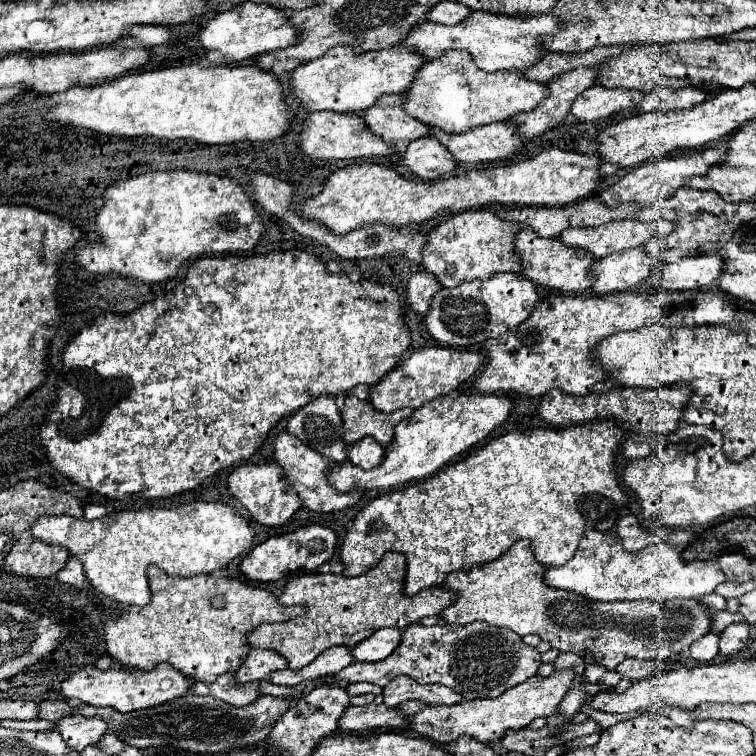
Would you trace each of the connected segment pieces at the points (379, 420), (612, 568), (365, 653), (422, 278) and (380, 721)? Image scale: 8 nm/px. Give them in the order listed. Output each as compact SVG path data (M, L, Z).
M346 397L342 419L344 419L344 441L348 445L360 441L362 437L374 437L382 447L388 447L394 441L394 427L398 421L412 415L412 409L398 409L392 413L382 413L374 409L372 403L360 401L358 397Z
M586 531L580 539L580 545L574 553L574 557L560 567L548 567L546 569L546 583L550 587L566 589L580 593L594 601L634 601L634 599L692 599L702 597L706 593L712 593L716 585L720 585L726 577L722 575L722 569L714 561L684 561L682 551L668 541L658 541L652 545L646 545L642 551L628 553L622 549L622 541L618 535L610 533L598 533L598 531Z
M380 629L378 633L370 635L366 641L358 643L352 653L356 661L382 661L396 651L402 641L400 629Z
M424 271L412 275L408 281L408 293L406 293L410 309L414 309L416 313L426 313L430 309L434 295L440 289L442 285L438 283L438 279L434 279L434 275L424 273Z
M370 703L364 707L348 707L340 719L342 733L356 733L374 727L390 727L390 729L408 729L408 717L398 711L398 707L386 707Z

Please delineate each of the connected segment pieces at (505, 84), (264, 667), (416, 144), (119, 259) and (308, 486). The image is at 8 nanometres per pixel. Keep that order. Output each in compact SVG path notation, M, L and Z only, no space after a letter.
M448 51L432 59L416 73L408 89L406 111L416 119L430 123L442 131L468 131L472 127L496 123L516 113L532 111L548 95L548 85L526 79L522 71L496 71L486 73L474 67L466 51Z
M252 649L246 661L242 663L240 671L236 673L238 683L250 683L250 681L260 681L268 679L270 673L278 669L286 669L288 663L282 659L276 651L270 649Z
M422 137L408 145L404 165L410 167L420 179L436 181L446 173L452 173L458 161L450 157L450 151L446 151L442 143L436 143L434 137Z
M156 171L110 185L94 231L100 243L86 245L76 263L86 271L122 273L144 283L178 275L182 263L200 255L242 253L256 247L264 223L246 189L230 179L198 171Z
M280 433L278 439L274 441L274 459L286 471L286 479L296 489L298 497L302 499L302 505L312 511L322 511L322 513L342 511L342 509L354 507L360 501L360 497L364 495L364 491L346 491L346 493L334 491L334 487L330 487L330 483L326 483L326 471L330 471L330 467L334 467L336 463L322 455L316 455L314 449L306 447L298 437L294 437L290 433Z

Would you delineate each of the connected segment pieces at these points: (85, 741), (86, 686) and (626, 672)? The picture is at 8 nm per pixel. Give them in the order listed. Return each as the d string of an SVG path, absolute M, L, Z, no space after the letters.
M68 715L64 719L54 721L52 729L62 735L68 747L72 747L74 751L84 751L84 747L100 741L100 737L108 731L108 725L100 717L86 719L82 715Z
M160 663L150 671L142 671L142 669L102 671L96 667L84 667L76 671L74 675L70 675L68 681L62 683L62 695L70 701L80 701L80 703L94 705L94 707L112 707L120 713L130 713L130 711L156 707L166 701L184 697L192 685L194 681L190 677L182 675L180 671L174 671L174 667L170 667L168 663Z
M626 659L622 661L616 671L630 679L630 681L638 681L638 679L646 679L652 675L652 671L656 669L656 663L654 661L642 661L642 659Z

